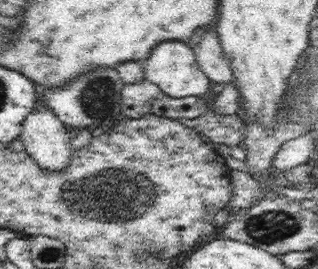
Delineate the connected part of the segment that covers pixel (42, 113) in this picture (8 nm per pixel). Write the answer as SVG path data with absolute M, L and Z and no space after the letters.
M41 101L25 119L20 140L39 167L63 171L72 155L68 132L68 127Z

